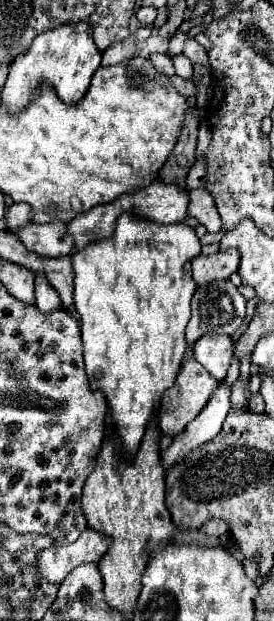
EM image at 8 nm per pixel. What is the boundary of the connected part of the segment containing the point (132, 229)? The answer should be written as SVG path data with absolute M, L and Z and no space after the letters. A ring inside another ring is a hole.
M131 212L119 216L115 234L111 238L93 242L83 252L73 254L73 306L81 318L85 372L89 376L91 388L103 392L109 402L111 418L127 456L137 452L147 424L159 408L163 392L175 384L177 372L181 368L181 358L187 348L185 326L191 318L191 298L197 288L185 270L185 264L199 254L201 244L193 228L153 224L143 218L137 220L137 216Z

